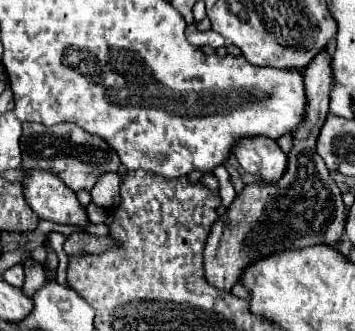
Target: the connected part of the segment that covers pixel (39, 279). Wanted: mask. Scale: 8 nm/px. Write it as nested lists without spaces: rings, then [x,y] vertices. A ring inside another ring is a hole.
[[[27,260],[25,264],[25,284],[23,284],[23,292],[27,294],[27,296],[33,296],[35,294],[35,290],[39,290],[43,284],[45,284],[45,272],[43,272],[43,268],[41,268],[41,264],[37,264],[35,260]]]

